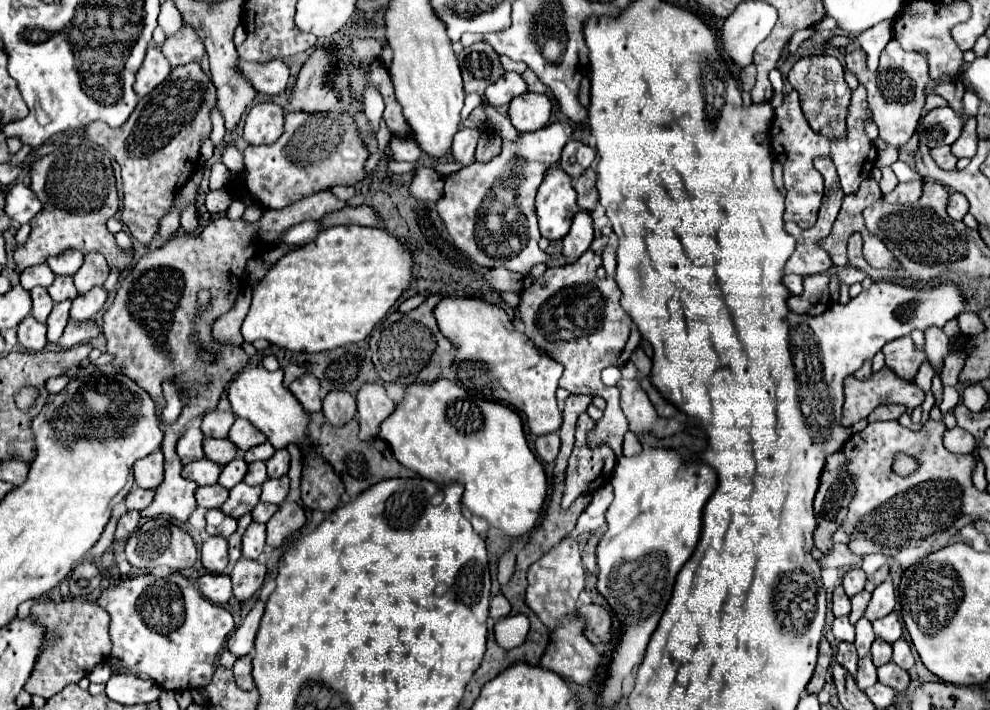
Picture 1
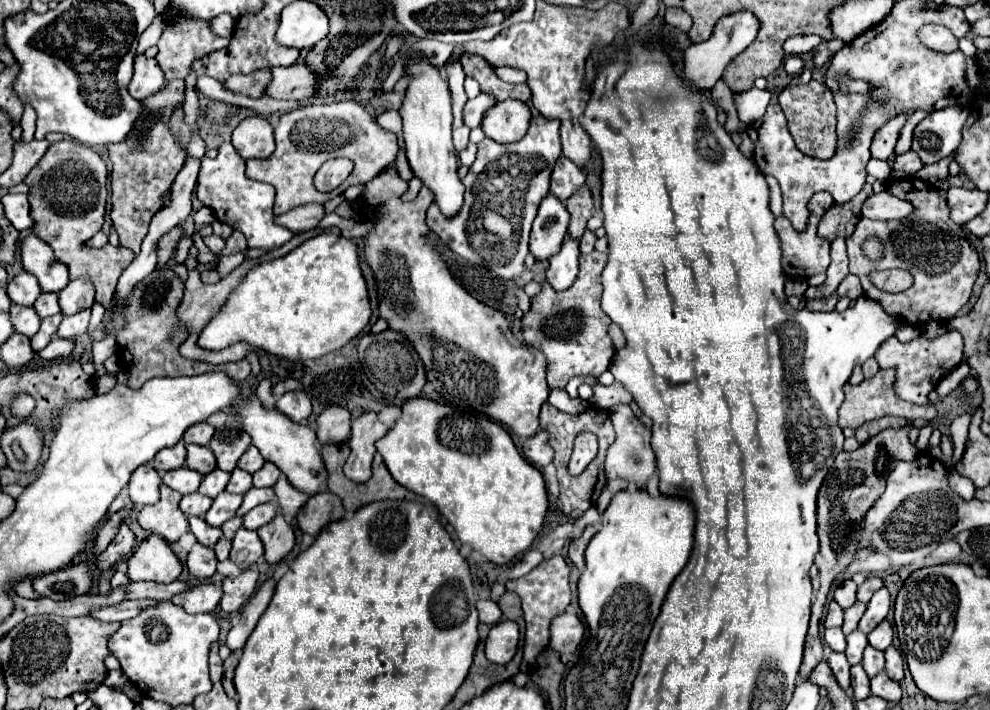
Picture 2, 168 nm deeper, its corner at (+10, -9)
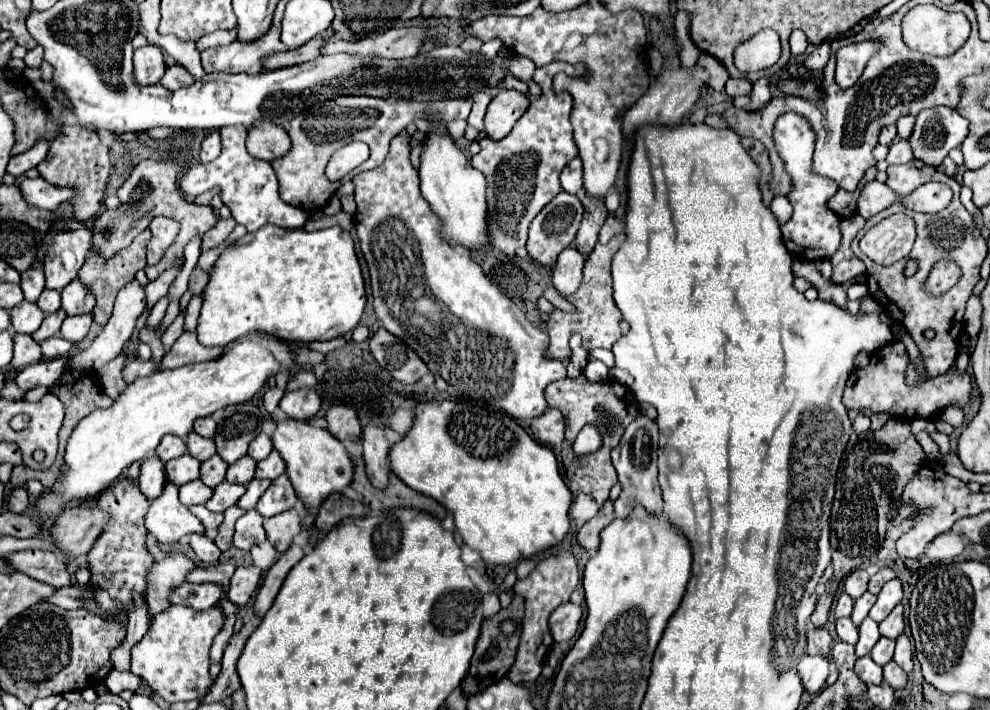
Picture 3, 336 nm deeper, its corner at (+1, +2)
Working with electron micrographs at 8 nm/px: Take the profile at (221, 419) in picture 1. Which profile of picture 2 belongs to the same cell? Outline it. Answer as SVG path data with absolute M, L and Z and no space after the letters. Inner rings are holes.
M194 424L192 428L188 428L188 432L184 432L184 442L186 444L200 444L206 446L210 442L214 434L214 428L210 424Z

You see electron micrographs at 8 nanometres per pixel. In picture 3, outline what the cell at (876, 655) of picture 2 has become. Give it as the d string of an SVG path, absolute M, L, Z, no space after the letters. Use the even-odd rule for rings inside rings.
M881 637L881 639L875 643L873 651L871 651L871 659L873 659L877 665L885 665L885 663L891 661L893 649L895 649L895 641L891 641L891 639L887 639L887 637Z

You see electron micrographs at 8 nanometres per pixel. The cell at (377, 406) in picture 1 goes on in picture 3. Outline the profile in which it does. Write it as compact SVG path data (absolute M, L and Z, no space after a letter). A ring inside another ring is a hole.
M369 425L363 429L363 459L369 481L383 489L387 485L389 465L387 465L387 453L393 443L397 443L401 435L393 431L391 427L375 427Z

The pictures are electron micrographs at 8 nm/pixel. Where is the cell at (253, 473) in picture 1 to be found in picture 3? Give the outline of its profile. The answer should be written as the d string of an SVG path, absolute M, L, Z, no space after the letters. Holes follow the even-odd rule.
M245 455L237 463L229 465L229 469L227 469L227 481L229 483L243 483L243 485L247 485L255 477L255 465L257 463L249 455Z

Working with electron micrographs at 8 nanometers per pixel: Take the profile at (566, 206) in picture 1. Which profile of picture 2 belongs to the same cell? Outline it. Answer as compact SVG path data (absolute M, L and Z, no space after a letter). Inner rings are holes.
M546 196L538 208L538 216L532 224L530 254L536 260L552 258L560 248L568 232L570 214L556 196Z

